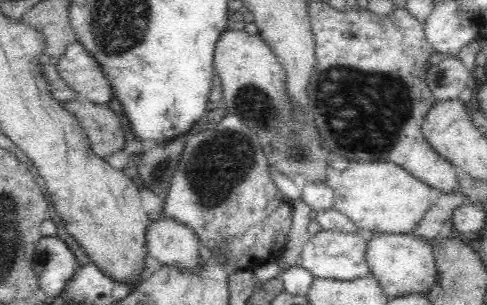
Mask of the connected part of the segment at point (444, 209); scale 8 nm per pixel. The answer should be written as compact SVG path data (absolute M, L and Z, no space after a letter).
M461 191L454 194L442 193L437 203L429 207L422 220L409 232L409 235L427 242L436 238L442 230L444 221L450 218L453 210L460 204L468 203L467 197Z

